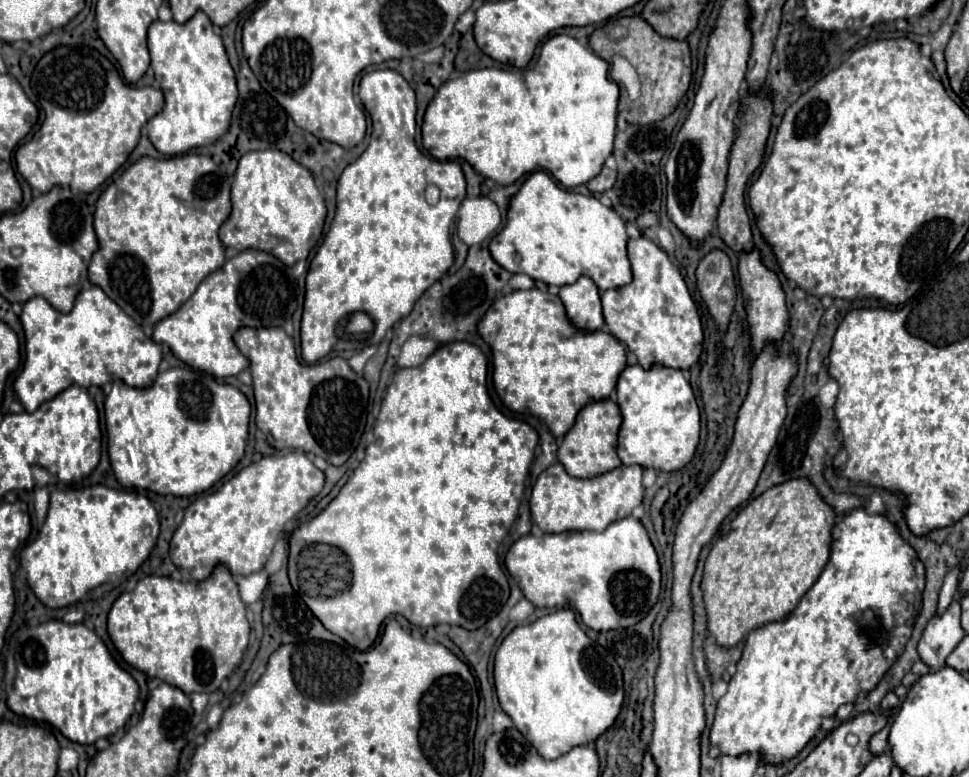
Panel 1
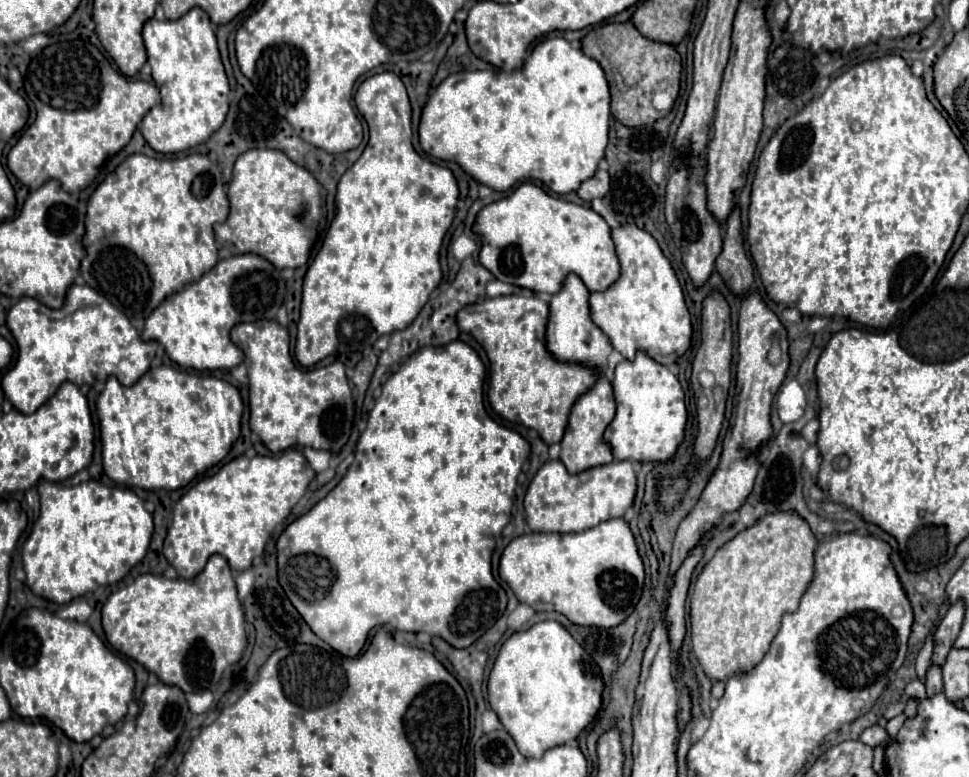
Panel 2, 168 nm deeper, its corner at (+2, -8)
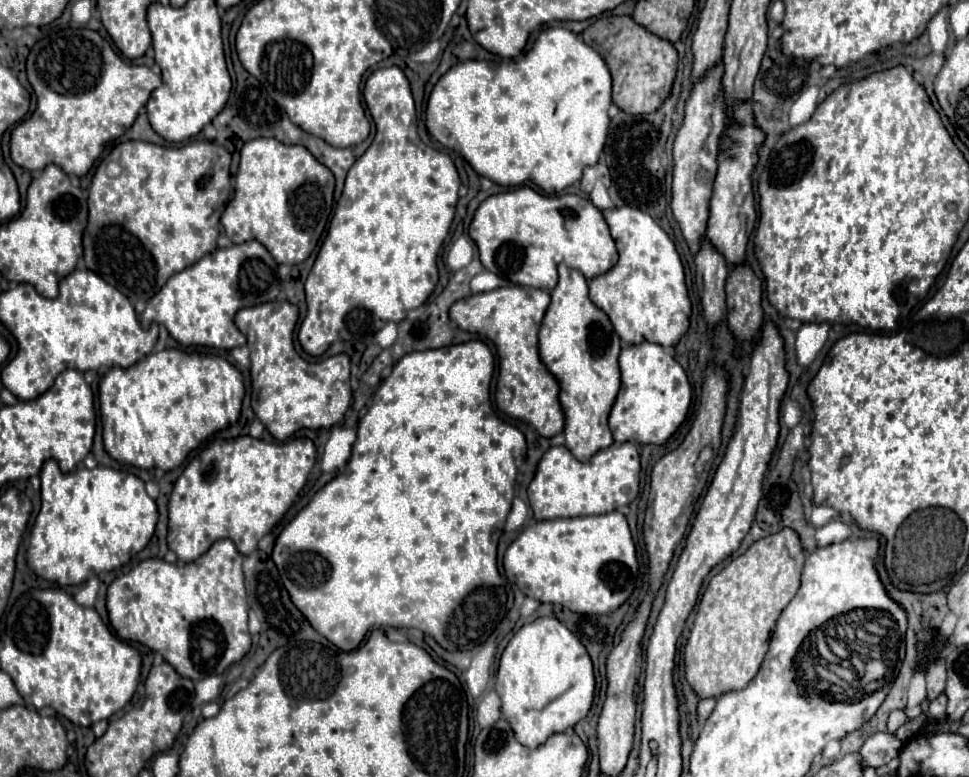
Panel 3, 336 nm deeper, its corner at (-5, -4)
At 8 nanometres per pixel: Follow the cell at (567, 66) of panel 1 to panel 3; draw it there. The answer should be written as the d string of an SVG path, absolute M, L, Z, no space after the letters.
M549 27L543 29L539 33L539 37L535 39L533 47L517 57L517 59L503 60L501 62L488 62L481 60L467 60L459 65L453 65L433 87L429 101L426 106L425 125L429 129L429 133L443 143L445 147L451 147L453 151L457 151L459 155L463 155L467 159L467 163L483 177L491 179L497 185L503 187L521 187L527 183L535 183L540 190L549 195L559 194L565 187L577 183L581 179L581 173L585 167L595 165L599 159L599 153L605 145L605 137L607 137L607 127L609 127L609 117L607 117L607 109L611 105L611 75L609 69L605 65L605 61L601 59L599 53L595 53L589 45L585 45L580 36L571 33L569 29L563 27Z

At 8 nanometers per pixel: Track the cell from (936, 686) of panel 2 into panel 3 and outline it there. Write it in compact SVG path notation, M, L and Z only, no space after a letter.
M941 695L941 697L937 697L937 701L933 701L929 705L929 715L933 719L945 719L945 707L947 707L947 697Z

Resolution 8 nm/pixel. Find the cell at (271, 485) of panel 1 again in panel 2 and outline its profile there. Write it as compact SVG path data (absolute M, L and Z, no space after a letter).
M288 449L280 457L238 457L230 461L216 475L200 479L174 505L172 527L164 541L168 563L184 579L202 573L212 555L222 555L234 571L250 569L254 557L262 555L274 527L286 521L314 477L316 473L306 457L296 449Z

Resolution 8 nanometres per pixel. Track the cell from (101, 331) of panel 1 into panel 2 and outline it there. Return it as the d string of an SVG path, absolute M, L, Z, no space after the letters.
M72 285L66 293L66 301L62 309L50 309L42 305L40 301L32 297L22 297L10 311L6 319L16 345L18 345L18 361L14 367L4 375L2 379L2 389L10 403L20 411L20 413L34 413L38 405L44 405L62 383L70 381L78 387L82 385L94 385L96 381L106 381L108 377L116 377L124 387L132 387L134 381L138 381L142 375L148 373L150 363L156 355L156 343L142 341L138 331L130 325L128 317L120 313L110 301L102 295L98 295L94 289L88 285Z

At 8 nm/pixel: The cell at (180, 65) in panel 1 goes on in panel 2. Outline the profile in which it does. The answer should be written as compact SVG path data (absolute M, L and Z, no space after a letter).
M194 7L178 21L150 19L144 25L142 37L148 41L148 63L162 97L160 105L154 105L138 127L146 143L154 151L170 155L208 141L226 119L230 93L210 17L206 17L206 11Z

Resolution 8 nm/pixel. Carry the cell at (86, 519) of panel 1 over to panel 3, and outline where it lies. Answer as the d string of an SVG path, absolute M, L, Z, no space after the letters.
M49 459L41 467L41 511L31 529L31 543L27 549L27 565L37 575L53 581L55 585L81 585L89 577L101 571L117 569L139 553L153 536L157 523L155 501L147 495L145 483L133 473L117 471L111 467L77 467L71 473L61 473L55 459Z

